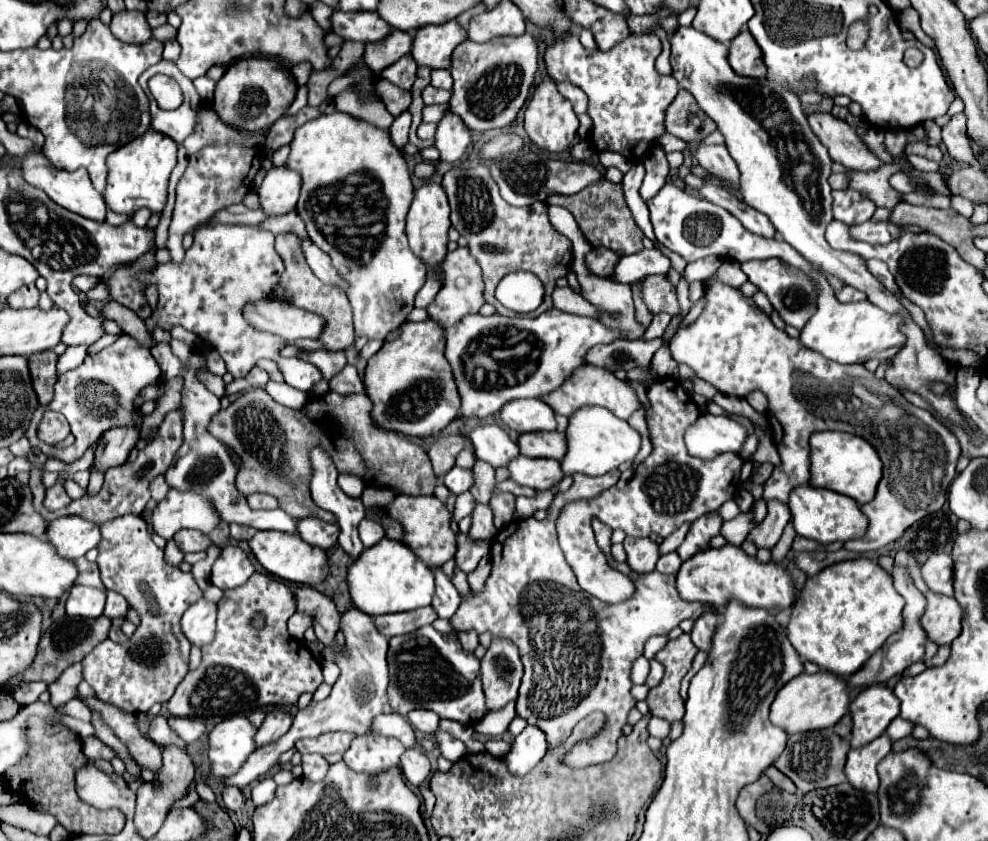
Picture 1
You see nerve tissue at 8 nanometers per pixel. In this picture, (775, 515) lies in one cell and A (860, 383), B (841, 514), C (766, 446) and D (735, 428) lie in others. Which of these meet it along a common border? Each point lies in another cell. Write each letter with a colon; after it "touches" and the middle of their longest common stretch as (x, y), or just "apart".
A: touches (776, 499)
B: touches (789, 510)
C: apart
D: apart

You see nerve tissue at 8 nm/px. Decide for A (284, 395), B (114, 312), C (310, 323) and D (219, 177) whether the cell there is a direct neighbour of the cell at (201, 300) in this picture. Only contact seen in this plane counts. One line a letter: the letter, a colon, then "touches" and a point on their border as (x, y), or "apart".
A: touches (295, 387)
B: touches (146, 326)
C: touches (251, 324)
D: touches (182, 260)

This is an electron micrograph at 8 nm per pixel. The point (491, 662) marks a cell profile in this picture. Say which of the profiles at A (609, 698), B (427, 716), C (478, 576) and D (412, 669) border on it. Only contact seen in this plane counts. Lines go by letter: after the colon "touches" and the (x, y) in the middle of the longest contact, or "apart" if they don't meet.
A: touches (519, 658)
B: apart
C: apart
D: touches (481, 686)

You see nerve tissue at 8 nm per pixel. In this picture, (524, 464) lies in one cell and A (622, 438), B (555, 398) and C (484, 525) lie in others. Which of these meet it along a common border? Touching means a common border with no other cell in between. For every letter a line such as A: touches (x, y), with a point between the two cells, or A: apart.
A: touches (561, 470)
B: apart
C: apart

